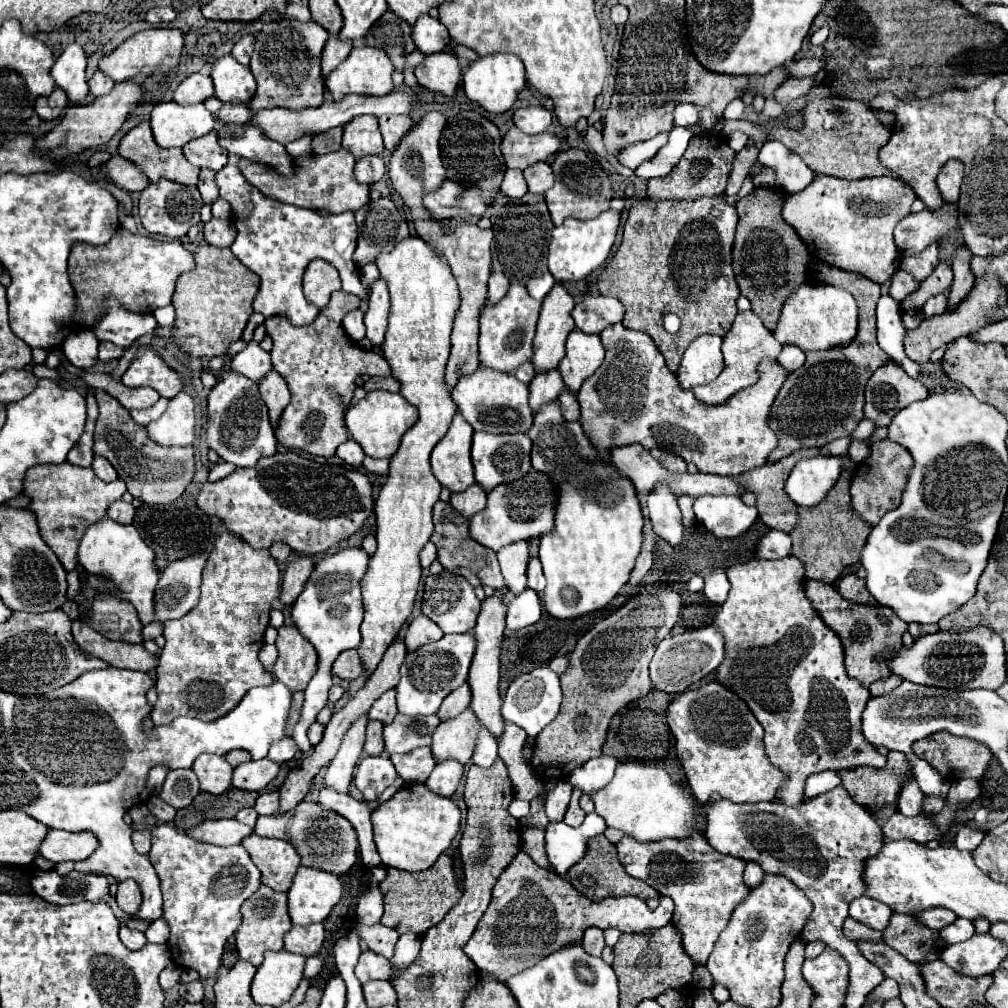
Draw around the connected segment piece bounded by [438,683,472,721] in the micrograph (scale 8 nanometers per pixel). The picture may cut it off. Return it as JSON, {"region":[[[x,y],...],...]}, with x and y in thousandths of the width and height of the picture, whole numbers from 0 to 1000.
{"region":[[[460,678],[458,682],[454,682],[452,686],[448,686],[448,688],[438,695],[437,705],[435,705],[435,711],[437,711],[438,715],[448,713],[450,709],[454,709],[454,707],[458,707],[460,703],[464,703],[466,693],[468,693],[468,686],[466,686],[464,678]]]}

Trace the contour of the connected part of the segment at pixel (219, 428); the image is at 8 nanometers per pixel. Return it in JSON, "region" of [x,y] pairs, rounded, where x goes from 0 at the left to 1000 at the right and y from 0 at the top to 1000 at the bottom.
{"region":[[[230,366],[222,368],[216,382],[206,390],[204,441],[232,463],[252,463],[258,453],[274,449],[276,438],[266,418],[266,406],[258,396],[256,382]]]}

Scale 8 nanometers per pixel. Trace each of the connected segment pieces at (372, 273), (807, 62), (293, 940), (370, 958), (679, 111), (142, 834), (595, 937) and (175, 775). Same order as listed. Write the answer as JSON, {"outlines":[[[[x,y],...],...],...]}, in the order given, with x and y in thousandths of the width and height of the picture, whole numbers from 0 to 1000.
{"outlines":[[[[371,261],[361,263],[361,265],[357,267],[357,273],[359,273],[359,283],[361,283],[361,287],[367,287],[369,281],[377,275],[377,273],[375,273],[375,265],[373,265]]],[[[792,59],[792,61],[784,61],[780,64],[780,70],[784,76],[806,76],[815,68],[815,61],[813,59]]],[[[312,916],[312,918],[292,918],[284,928],[282,928],[282,941],[308,949],[317,943],[321,936],[321,918]]],[[[367,941],[357,947],[353,957],[353,969],[357,971],[357,975],[369,973],[369,971],[385,971],[387,965],[389,965],[389,959],[383,949],[373,947]]],[[[675,102],[669,108],[669,124],[683,126],[688,130],[688,134],[698,134],[700,130],[692,128],[692,106],[685,102]]],[[[133,824],[131,826],[131,836],[133,836],[133,842],[141,848],[147,848],[149,844],[149,824]]],[[[583,922],[579,926],[579,932],[577,932],[577,939],[583,947],[589,947],[589,949],[595,949],[597,947],[597,941],[599,941],[599,926],[595,922]]],[[[190,763],[169,765],[159,783],[161,795],[171,799],[173,803],[187,801],[196,787],[198,787],[198,781],[196,781],[196,773]]]]}

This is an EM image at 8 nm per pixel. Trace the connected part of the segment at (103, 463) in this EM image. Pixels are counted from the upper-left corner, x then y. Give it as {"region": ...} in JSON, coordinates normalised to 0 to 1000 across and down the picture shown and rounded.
{"region":[[[93,453],[91,465],[93,465],[93,469],[95,469],[101,477],[113,477],[113,475],[117,475],[115,465],[113,465],[113,463],[107,459],[107,455],[103,455],[103,453]]]}

